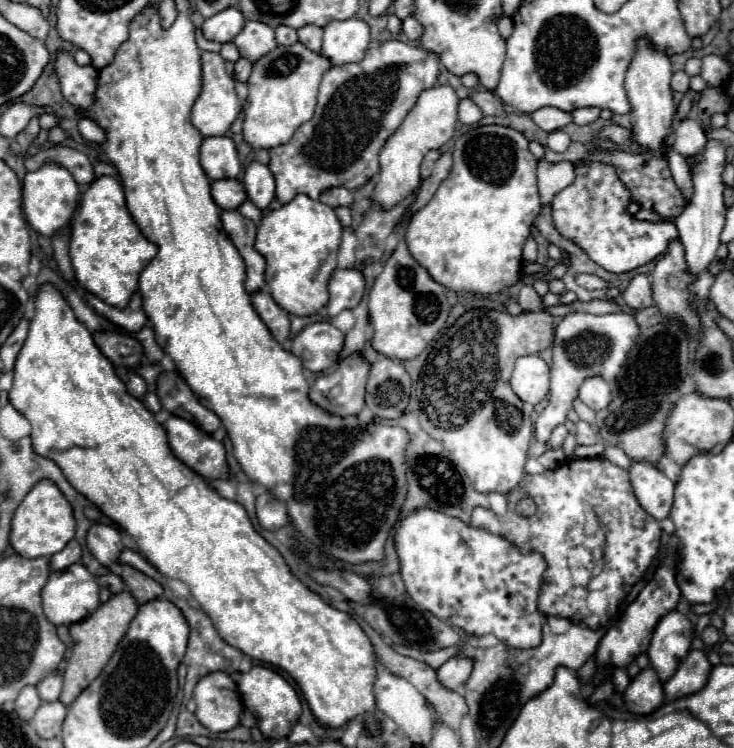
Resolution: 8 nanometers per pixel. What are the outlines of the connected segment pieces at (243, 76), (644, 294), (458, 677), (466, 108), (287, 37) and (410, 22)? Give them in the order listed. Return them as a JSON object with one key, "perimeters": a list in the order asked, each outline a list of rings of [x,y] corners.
{"perimeters":[[[[239,58],[239,60],[235,62],[235,78],[237,78],[239,82],[247,82],[249,76],[251,76],[251,68],[253,68],[253,64],[251,64],[249,60]]],[[[645,274],[635,276],[635,278],[629,282],[629,286],[625,288],[623,300],[625,300],[625,306],[629,306],[633,312],[643,310],[643,308],[649,308],[649,306],[653,304],[653,300],[651,300],[651,282],[649,282],[649,276],[645,276]]],[[[453,656],[449,658],[439,670],[437,670],[437,678],[445,688],[457,690],[459,684],[467,682],[469,674],[473,670],[473,658],[467,656]]],[[[463,98],[461,104],[459,104],[459,122],[477,124],[481,118],[483,118],[481,108],[471,98]]],[[[279,26],[279,28],[275,28],[275,40],[281,46],[291,46],[297,42],[297,30],[289,28],[289,26]]],[[[407,16],[403,20],[403,34],[411,40],[411,42],[417,42],[419,36],[423,34],[423,26],[413,18],[413,16]]]]}

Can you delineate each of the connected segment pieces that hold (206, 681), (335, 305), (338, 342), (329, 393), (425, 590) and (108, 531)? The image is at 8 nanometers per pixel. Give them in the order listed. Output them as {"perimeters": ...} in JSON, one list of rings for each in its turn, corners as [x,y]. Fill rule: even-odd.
{"perimeters":[[[[211,672],[203,676],[193,692],[197,704],[197,720],[211,732],[227,732],[239,724],[243,704],[237,684],[225,672]]],[[[357,268],[335,270],[329,280],[329,302],[325,306],[325,314],[335,318],[341,310],[355,308],[365,292],[365,276]]],[[[317,322],[293,338],[291,352],[303,362],[307,370],[325,372],[339,362],[343,344],[345,334],[341,330],[337,330],[331,322]]],[[[353,354],[339,362],[339,368],[321,374],[311,386],[309,398],[329,414],[357,416],[365,406],[365,386],[369,362],[361,354]]],[[[419,508],[405,516],[395,532],[395,550],[401,564],[401,578],[409,596],[421,606],[475,636],[495,634],[511,648],[533,648],[541,642],[543,616],[537,610],[537,594],[541,588],[541,574],[545,560],[539,554],[521,554],[511,542],[487,530],[471,528],[459,518],[451,518],[431,508]]],[[[93,524],[87,532],[87,548],[91,550],[91,554],[103,564],[103,566],[111,566],[113,562],[117,562],[119,552],[123,550],[123,542],[121,542],[121,534],[117,528],[107,526],[107,524]]]]}

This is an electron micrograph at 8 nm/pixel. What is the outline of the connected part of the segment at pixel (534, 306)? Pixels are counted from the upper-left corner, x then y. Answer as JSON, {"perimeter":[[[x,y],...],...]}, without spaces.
{"perimeter":[[[523,286],[517,300],[519,300],[519,304],[521,304],[523,310],[539,310],[539,308],[545,308],[543,302],[541,302],[541,298],[533,290],[533,286]]]}

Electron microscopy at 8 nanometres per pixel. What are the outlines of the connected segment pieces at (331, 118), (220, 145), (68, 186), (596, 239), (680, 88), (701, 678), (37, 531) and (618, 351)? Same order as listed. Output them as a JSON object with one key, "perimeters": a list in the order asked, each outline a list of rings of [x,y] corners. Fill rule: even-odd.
{"perimeters":[[[[389,40],[379,48],[371,48],[361,62],[331,66],[331,70],[323,74],[313,120],[303,124],[287,144],[269,150],[269,170],[277,182],[277,200],[287,204],[297,194],[307,194],[309,198],[319,200],[321,192],[327,188],[345,186],[355,190],[367,184],[375,174],[379,174],[379,150],[383,148],[385,140],[413,108],[419,92],[437,84],[437,74],[439,60],[435,54],[419,46],[409,46],[401,40]]],[[[229,136],[205,138],[201,144],[201,166],[211,180],[237,178],[241,162],[233,140]]],[[[47,162],[35,172],[27,172],[23,180],[23,212],[27,222],[43,236],[53,236],[63,224],[69,222],[79,198],[79,188],[67,168]]],[[[575,164],[575,174],[575,182],[561,190],[551,202],[553,222],[561,236],[581,246],[595,264],[615,274],[629,272],[663,256],[669,244],[677,240],[679,234],[673,222],[641,222],[625,212],[629,192],[615,176],[615,168],[607,164]]],[[[683,70],[675,72],[673,74],[673,80],[671,80],[671,88],[677,90],[677,92],[683,92],[683,94],[689,92],[689,76]]],[[[703,650],[689,652],[687,658],[681,660],[677,672],[663,684],[665,698],[671,702],[671,700],[677,700],[679,696],[699,692],[707,684],[711,668],[713,666],[707,660],[707,654]]],[[[49,478],[39,480],[15,510],[15,516],[11,522],[11,546],[23,558],[53,556],[61,552],[73,536],[75,536],[73,506],[61,494],[61,490],[53,480]]],[[[615,312],[615,314],[569,314],[565,316],[555,328],[555,342],[553,342],[553,366],[551,366],[551,390],[549,390],[549,404],[539,414],[535,422],[535,438],[541,444],[547,444],[553,428],[563,424],[567,418],[567,410],[571,408],[573,398],[577,396],[579,384],[587,376],[601,374],[605,380],[615,380],[615,376],[623,368],[623,360],[627,360],[627,352],[637,336],[637,324],[633,314]]]]}

